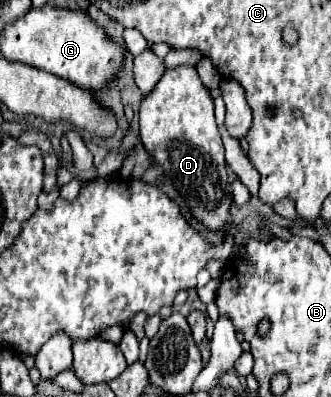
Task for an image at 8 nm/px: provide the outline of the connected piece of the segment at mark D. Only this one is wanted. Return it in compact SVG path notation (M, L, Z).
M178 66L178 68L166 70L160 82L154 86L154 90L148 96L144 96L140 104L140 140L144 148L152 154L152 158L160 164L160 168L164 170L164 176L180 192L190 214L200 224L204 224L208 230L218 232L222 238L236 238L240 234L240 228L230 218L232 192L226 176L222 136L214 122L214 98L210 96L208 88L202 84L196 72L196 66Z

